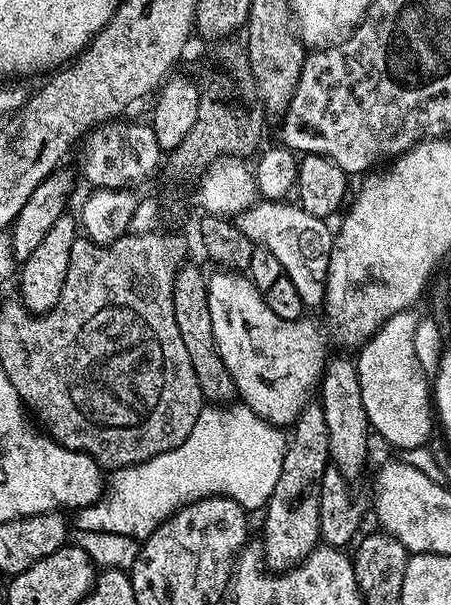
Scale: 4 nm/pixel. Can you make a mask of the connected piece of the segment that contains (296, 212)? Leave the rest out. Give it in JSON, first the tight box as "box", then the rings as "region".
{"box":[236,202,334,304],"region":[[[269,202],[265,206],[265,218],[241,216],[236,219],[237,226],[254,245],[265,246],[279,260],[284,275],[298,289],[300,300],[306,304],[322,303],[326,299],[325,282],[334,240],[332,231],[326,226],[328,223],[291,202]]]}

